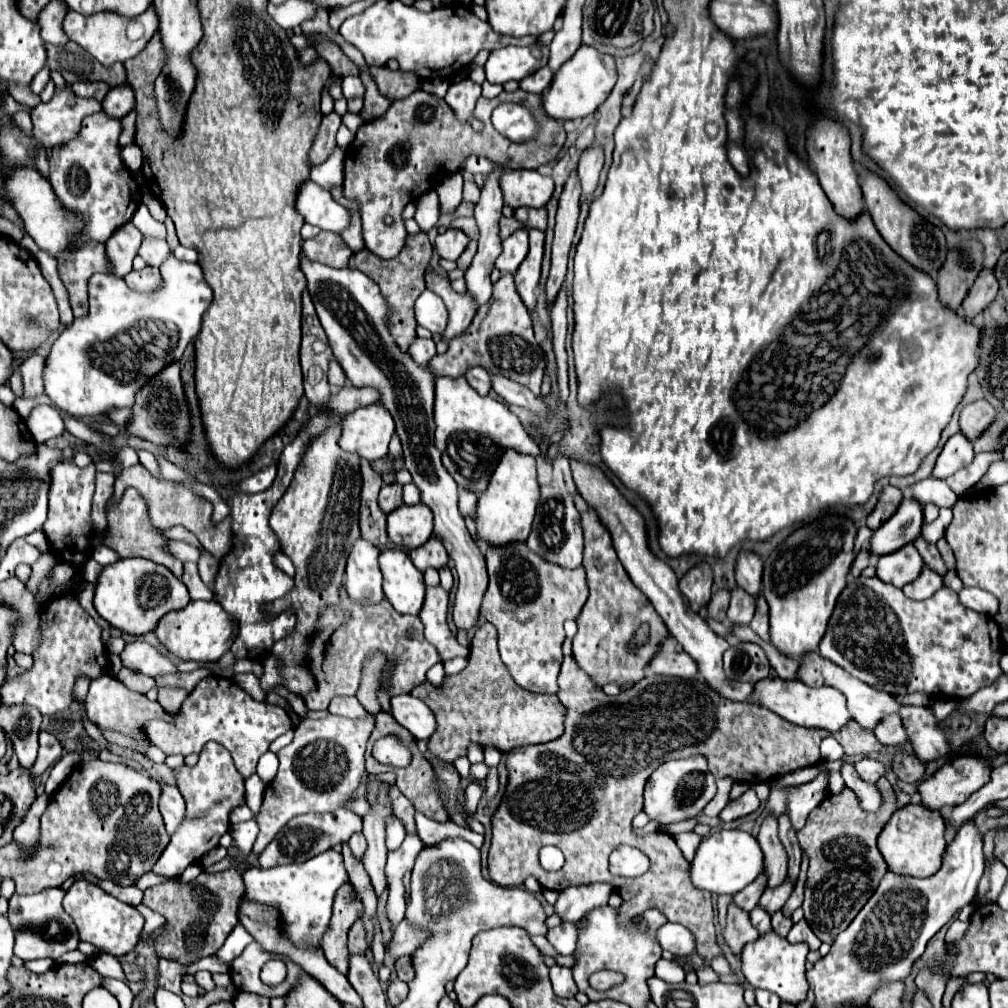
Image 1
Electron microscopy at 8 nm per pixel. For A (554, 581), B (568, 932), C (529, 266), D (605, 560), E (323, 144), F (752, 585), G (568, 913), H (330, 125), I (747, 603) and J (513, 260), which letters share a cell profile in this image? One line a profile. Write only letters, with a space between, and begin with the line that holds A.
A
B
C
D
E H
F
G
I
J

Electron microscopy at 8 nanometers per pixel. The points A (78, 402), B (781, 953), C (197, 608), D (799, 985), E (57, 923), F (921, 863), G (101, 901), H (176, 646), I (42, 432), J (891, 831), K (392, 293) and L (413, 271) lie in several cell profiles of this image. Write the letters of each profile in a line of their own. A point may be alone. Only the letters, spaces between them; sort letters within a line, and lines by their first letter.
A
B D
C H
E
F J
G
I
K L

